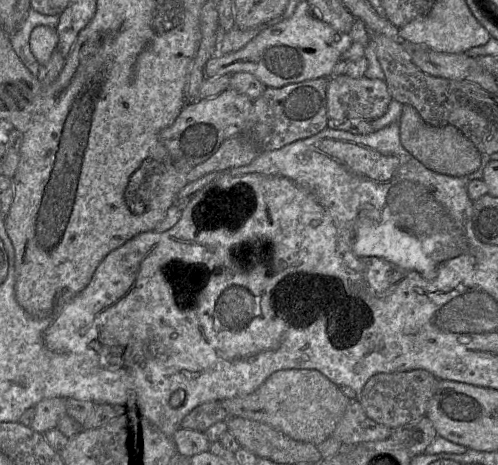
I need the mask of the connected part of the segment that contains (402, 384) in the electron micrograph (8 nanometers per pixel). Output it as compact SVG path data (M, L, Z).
M423 369L378 374L365 384L359 402L370 419L394 430L426 415L440 381Z

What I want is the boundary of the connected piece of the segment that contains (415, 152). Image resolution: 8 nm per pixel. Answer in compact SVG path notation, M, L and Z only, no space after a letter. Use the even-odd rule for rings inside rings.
M409 105L402 106L398 122L402 147L428 169L452 177L466 177L475 172L481 164L481 153L474 144L453 126L434 127L420 117L419 113Z

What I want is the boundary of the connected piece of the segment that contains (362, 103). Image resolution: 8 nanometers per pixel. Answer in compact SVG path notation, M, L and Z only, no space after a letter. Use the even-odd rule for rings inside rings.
M342 75L327 83L326 110L332 120L375 120L387 112L391 101L384 80Z

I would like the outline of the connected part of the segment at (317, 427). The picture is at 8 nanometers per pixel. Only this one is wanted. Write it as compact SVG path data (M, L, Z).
M287 369L272 374L256 391L244 396L221 401L229 417L239 417L265 423L286 436L315 446L330 437L342 418L350 399L345 397L339 387L314 369Z

